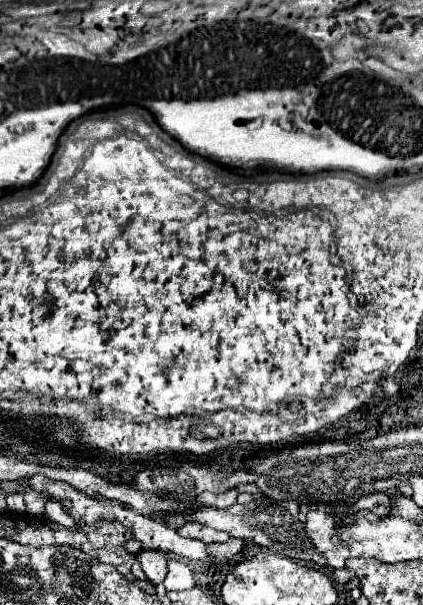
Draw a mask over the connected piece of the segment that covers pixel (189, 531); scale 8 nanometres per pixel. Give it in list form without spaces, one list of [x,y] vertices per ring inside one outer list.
[[[188,521],[184,527],[178,529],[178,533],[182,533],[182,537],[198,539],[198,541],[204,541],[204,543],[224,543],[224,541],[228,541],[232,537],[226,531],[212,529],[212,527],[204,525],[204,523],[198,523],[198,521]]]

